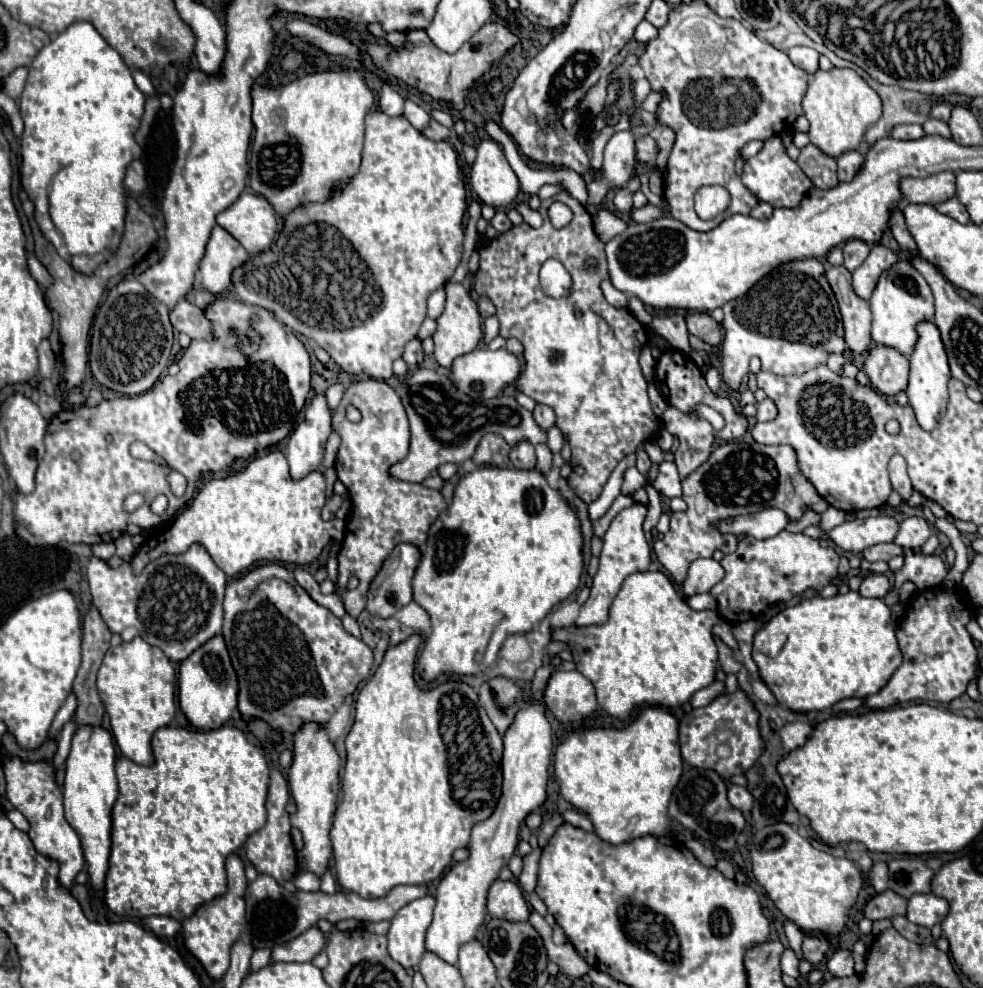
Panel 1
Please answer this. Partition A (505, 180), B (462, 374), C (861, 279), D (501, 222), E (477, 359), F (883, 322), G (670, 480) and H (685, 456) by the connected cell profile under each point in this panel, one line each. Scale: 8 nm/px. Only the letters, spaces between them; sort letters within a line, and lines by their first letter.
A
B E
C
D
F
G
H

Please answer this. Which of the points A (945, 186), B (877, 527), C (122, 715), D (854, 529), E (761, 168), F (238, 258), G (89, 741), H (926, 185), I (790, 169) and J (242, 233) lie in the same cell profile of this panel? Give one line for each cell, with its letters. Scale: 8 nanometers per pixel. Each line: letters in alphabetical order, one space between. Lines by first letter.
A H
B D
C
E I
F
G
J

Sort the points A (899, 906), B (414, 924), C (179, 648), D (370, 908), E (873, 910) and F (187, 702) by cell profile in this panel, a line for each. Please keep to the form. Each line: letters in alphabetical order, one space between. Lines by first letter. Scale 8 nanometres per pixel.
A E
B
C
D
F

